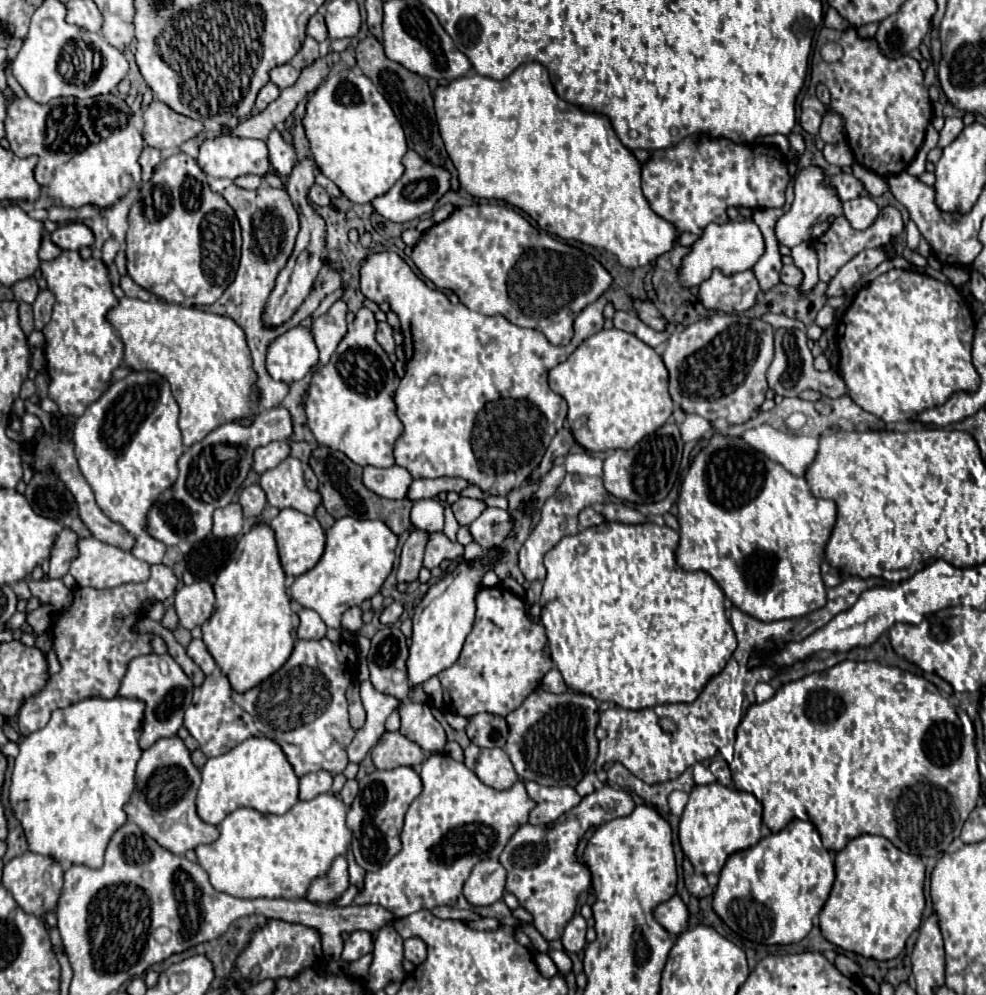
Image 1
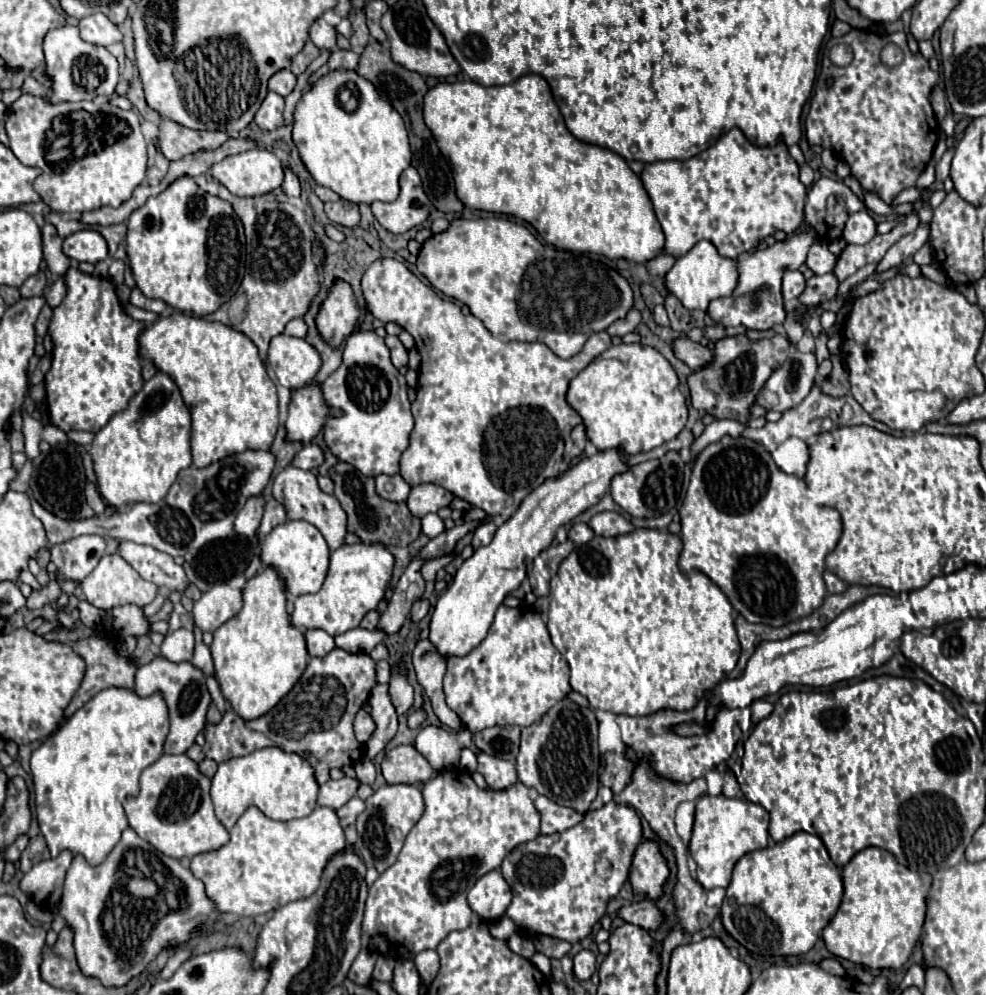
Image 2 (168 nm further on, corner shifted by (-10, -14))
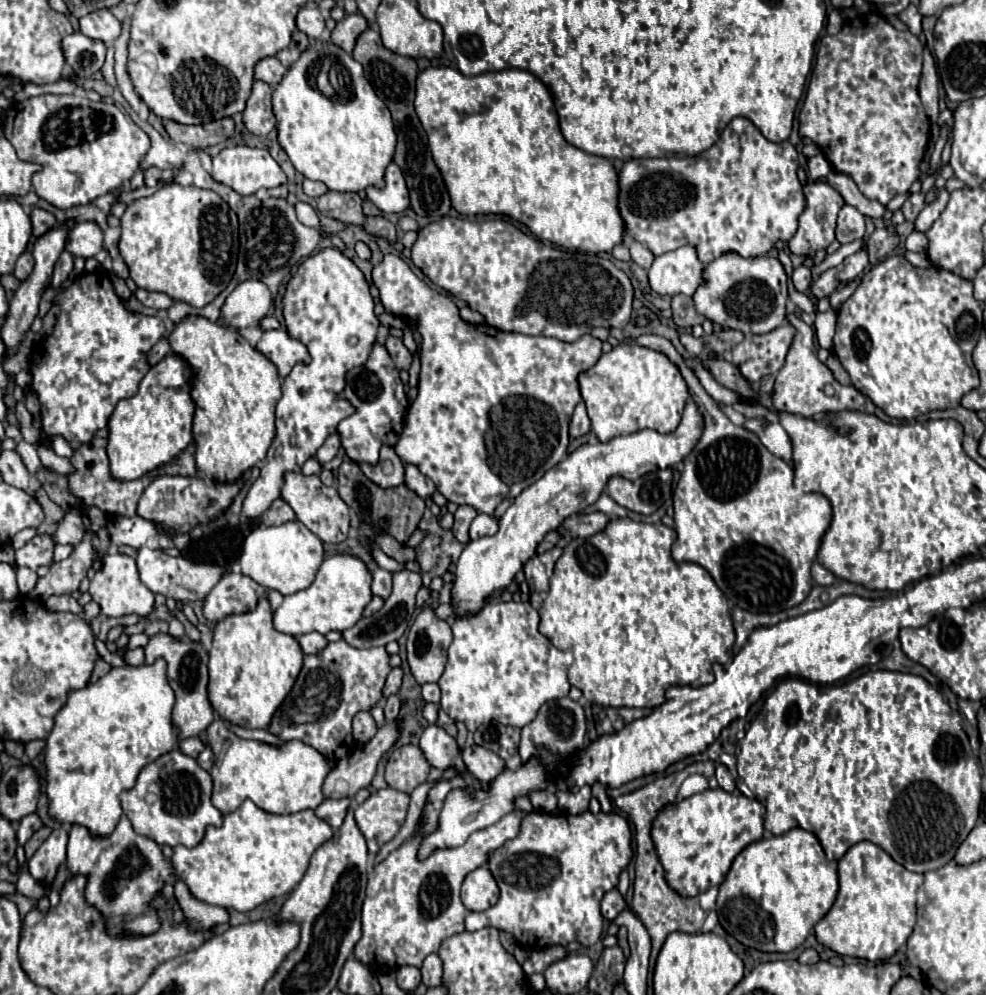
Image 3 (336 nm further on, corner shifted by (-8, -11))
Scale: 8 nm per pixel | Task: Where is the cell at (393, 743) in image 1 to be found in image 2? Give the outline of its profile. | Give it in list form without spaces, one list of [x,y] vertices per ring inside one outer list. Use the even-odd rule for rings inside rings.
[[[399,745],[385,753],[381,773],[387,783],[423,785],[433,775],[433,767],[413,745]]]

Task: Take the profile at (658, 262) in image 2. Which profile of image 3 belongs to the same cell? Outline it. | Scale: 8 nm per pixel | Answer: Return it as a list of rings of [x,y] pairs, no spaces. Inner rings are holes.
[[[631,242],[629,250],[631,250],[631,258],[633,258],[635,264],[639,264],[639,266],[643,266],[643,268],[649,268],[649,266],[651,266],[651,262],[653,262],[655,256],[653,256],[653,254],[649,252],[649,248],[645,248],[641,242]]]

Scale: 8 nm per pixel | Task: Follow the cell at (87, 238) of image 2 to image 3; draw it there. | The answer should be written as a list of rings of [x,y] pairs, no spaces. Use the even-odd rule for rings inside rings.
[[[77,222],[67,236],[65,250],[73,256],[91,258],[103,248],[103,230],[95,222]]]

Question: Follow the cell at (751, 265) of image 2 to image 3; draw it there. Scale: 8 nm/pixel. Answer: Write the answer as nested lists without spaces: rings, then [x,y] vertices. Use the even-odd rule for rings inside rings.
[[[725,252],[725,256],[705,266],[705,284],[697,288],[693,300],[701,316],[723,328],[741,330],[743,334],[767,334],[785,318],[787,276],[777,258],[741,258],[737,252]]]

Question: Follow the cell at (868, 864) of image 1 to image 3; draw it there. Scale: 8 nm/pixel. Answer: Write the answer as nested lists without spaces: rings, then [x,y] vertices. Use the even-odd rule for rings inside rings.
[[[871,842],[853,844],[839,860],[839,894],[831,910],[815,924],[817,940],[839,956],[887,960],[909,938],[915,926],[915,894],[923,874],[909,872],[883,848]]]

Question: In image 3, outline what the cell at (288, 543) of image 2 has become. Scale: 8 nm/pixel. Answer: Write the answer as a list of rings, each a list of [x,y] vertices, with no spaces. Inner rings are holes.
[[[299,520],[281,526],[257,526],[243,542],[239,566],[245,576],[261,586],[281,592],[283,596],[307,588],[323,562],[323,542]]]

